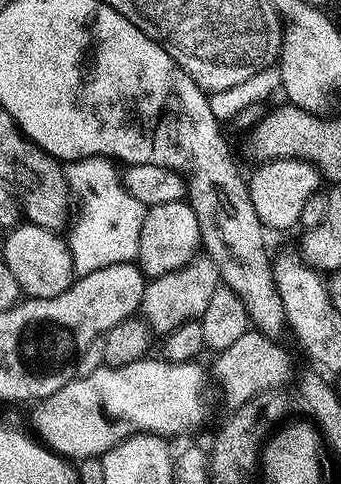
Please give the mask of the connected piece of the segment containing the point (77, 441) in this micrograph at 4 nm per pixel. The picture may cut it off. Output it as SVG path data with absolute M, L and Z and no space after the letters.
M146 358L131 362L131 366L118 368L104 366L89 377L77 376L67 381L58 392L51 393L49 397L46 395L40 401L42 404L34 410L33 424L38 432L36 435L58 456L80 462L100 458L128 436L140 436L143 432L174 438L173 436L185 436L188 432L199 431L209 416L209 376L205 373L204 366L197 360L171 362L164 358L153 359Z

